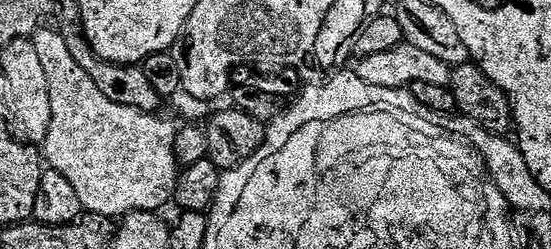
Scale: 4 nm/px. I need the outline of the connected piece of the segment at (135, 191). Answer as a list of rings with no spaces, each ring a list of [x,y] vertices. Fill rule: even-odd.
[[[40,28],[31,38],[33,48],[37,48],[37,57],[45,68],[45,80],[49,80],[49,108],[53,108],[49,132],[41,144],[41,154],[46,165],[61,172],[61,176],[73,184],[77,200],[81,200],[88,214],[119,220],[125,214],[141,210],[162,211],[162,206],[174,199],[181,177],[181,163],[175,156],[177,126],[169,119],[162,118],[162,113],[150,114],[137,108],[113,104],[113,100],[109,100],[109,96],[105,96],[101,88],[89,80],[89,72],[85,72],[85,68],[73,60],[58,29],[50,29]]]

